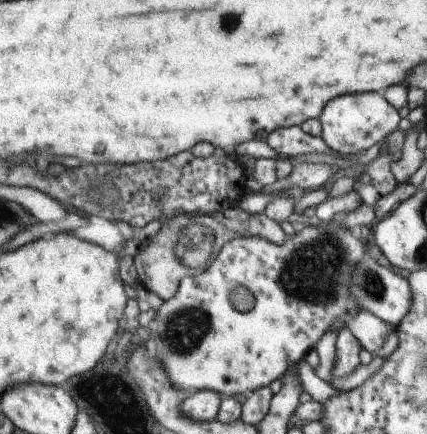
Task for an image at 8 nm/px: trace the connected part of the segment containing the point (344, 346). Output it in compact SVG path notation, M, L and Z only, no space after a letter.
M347 324L340 330L338 340L336 341L336 360L335 366L332 371L331 380L339 377L350 375L358 365L360 365L360 343L352 331L348 328Z

